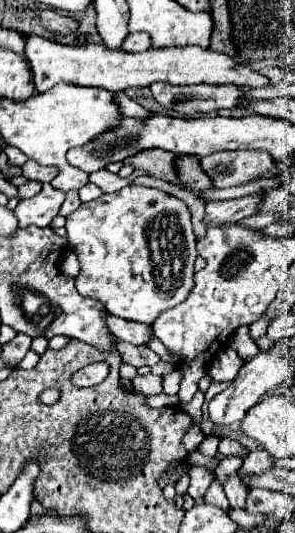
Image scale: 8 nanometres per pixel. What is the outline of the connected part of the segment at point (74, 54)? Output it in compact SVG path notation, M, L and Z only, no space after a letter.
M38 35L26 37L26 57L34 77L38 93L52 89L58 83L82 85L82 87L102 87L106 91L118 93L128 87L148 87L154 81L168 81L170 85L192 85L192 83L212 83L212 85L248 85L266 87L270 81L252 71L246 65L232 61L230 55L216 53L200 47L176 47L176 49L148 49L142 53L126 53L122 49L106 49L104 45L84 45L70 47L56 41L48 41Z

